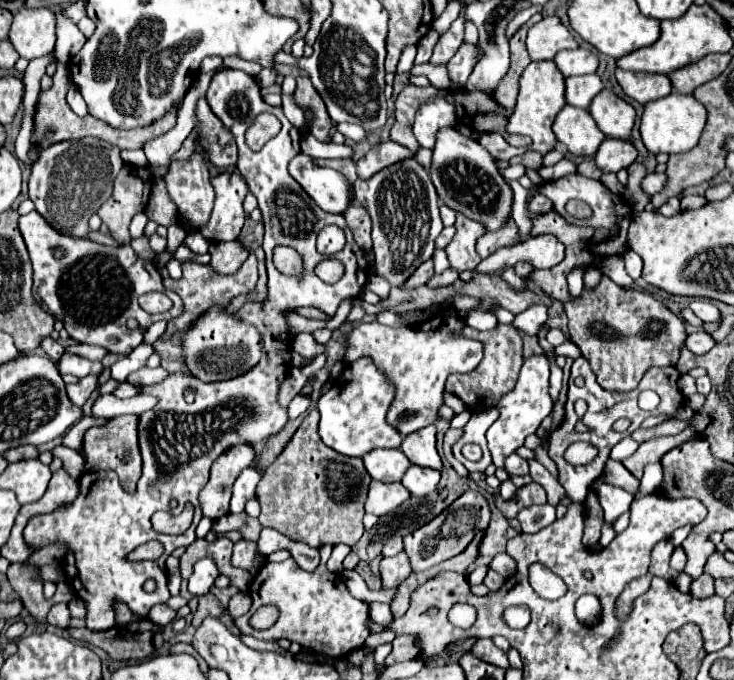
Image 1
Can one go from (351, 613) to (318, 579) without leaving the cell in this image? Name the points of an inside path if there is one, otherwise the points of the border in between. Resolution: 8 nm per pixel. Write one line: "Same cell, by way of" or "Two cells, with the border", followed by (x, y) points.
Same cell, by way of (332, 602)

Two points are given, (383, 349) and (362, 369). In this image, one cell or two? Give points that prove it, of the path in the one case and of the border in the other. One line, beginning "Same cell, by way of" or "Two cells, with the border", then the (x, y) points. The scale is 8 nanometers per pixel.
Two cells, with the border (345, 364), (354, 363), (360, 357), (371, 357), (376, 367), (395, 387), (395, 397), (388, 407), (387, 422), (389, 426), (397, 429), (403, 438)

